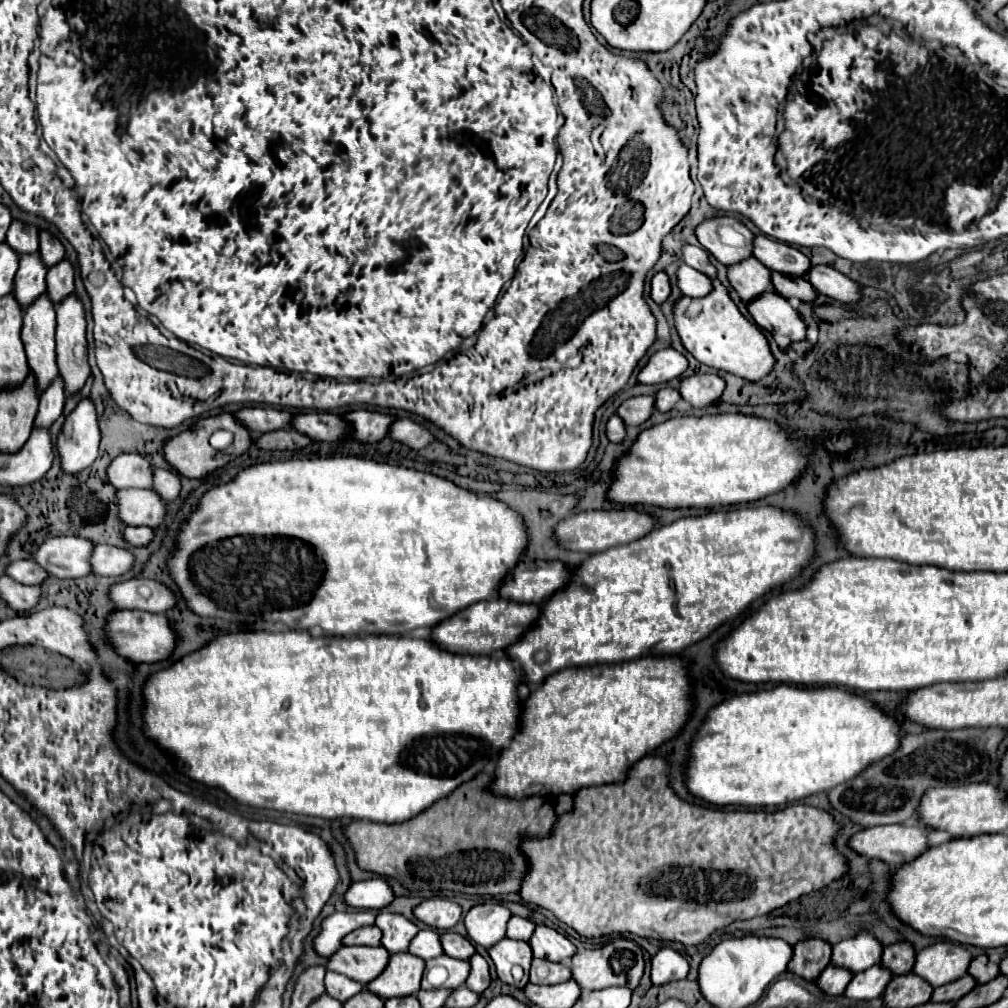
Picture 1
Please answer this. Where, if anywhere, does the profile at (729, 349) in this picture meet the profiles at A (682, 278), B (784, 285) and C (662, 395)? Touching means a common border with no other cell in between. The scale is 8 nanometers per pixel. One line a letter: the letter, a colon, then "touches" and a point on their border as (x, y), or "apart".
A: touches (702, 295)
B: apart
C: apart

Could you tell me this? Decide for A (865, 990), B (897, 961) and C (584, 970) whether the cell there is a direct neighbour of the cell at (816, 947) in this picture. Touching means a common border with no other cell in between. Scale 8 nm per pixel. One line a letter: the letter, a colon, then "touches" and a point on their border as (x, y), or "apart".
A: apart
B: apart
C: apart

